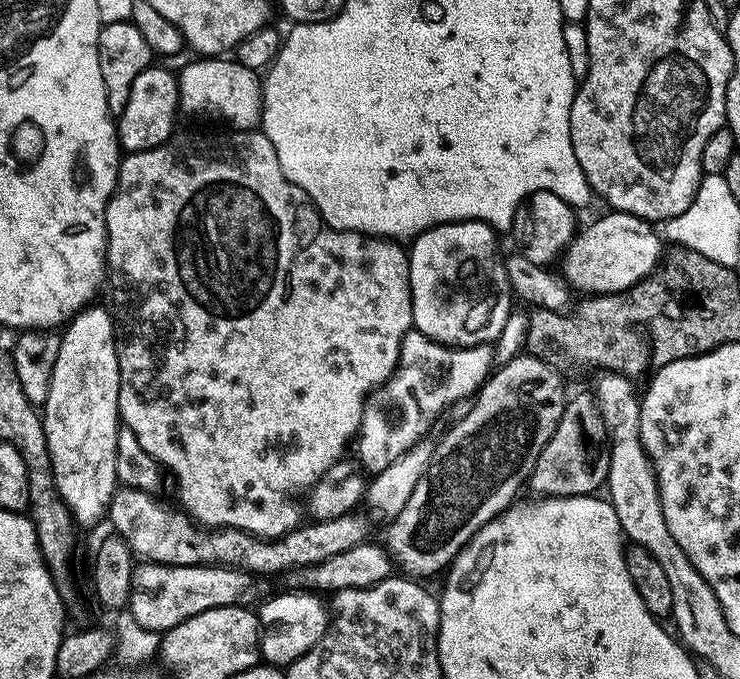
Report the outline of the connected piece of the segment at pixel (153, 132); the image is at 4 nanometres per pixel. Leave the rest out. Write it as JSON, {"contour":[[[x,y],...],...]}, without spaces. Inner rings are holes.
{"contour":[[[149,66],[134,78],[130,98],[126,98],[126,106],[118,118],[118,139],[125,153],[145,152],[173,139],[172,127],[176,124],[176,112],[180,108],[180,82],[175,71],[156,67]]]}

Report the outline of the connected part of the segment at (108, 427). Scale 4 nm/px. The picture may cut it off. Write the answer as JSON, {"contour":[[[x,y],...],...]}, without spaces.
{"contour":[[[96,307],[83,308],[67,321],[63,329],[65,332],[60,336],[60,349],[57,361],[54,363],[52,381],[49,383],[49,394],[42,405],[46,442],[60,498],[72,512],[72,519],[80,526],[96,524],[100,519],[103,521],[108,514],[108,503],[118,490],[114,466],[116,435],[122,426],[118,406],[120,389],[120,371],[116,353],[118,341],[113,313],[107,307],[106,309]]]}

